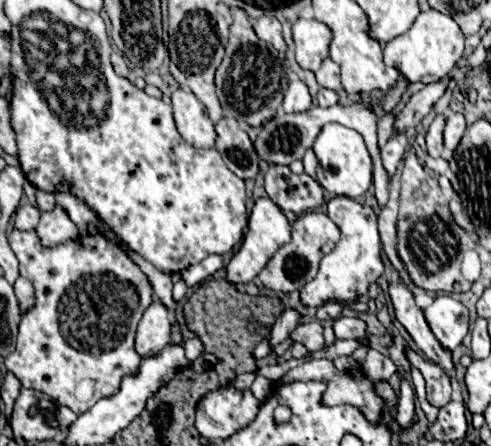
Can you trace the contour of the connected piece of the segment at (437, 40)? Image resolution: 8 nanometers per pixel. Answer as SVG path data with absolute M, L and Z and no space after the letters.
M426 10L422 12L412 28L396 36L384 46L384 64L398 68L408 82L430 82L430 80L440 80L448 76L456 62L464 54L464 34L460 26L446 14L436 12L436 10Z

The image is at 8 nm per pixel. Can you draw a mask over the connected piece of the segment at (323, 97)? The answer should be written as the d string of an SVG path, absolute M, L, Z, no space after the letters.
M320 88L320 92L318 92L318 104L320 106L334 106L336 102L338 102L338 94L334 90Z

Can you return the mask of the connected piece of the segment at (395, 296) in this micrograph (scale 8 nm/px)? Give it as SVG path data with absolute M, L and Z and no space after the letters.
M404 284L390 286L390 298L392 298L392 304L394 304L396 320L408 330L408 334L416 342L418 350L430 362L438 364L440 368L444 368L446 374L450 374L454 370L450 352L440 346L440 342L436 340L436 336L432 336L432 332L428 328L428 322L426 322L426 318L422 314L422 310L416 308L416 304L414 304L412 292Z

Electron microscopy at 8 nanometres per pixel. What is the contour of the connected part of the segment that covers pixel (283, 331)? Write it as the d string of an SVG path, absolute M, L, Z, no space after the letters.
M286 308L286 310L282 312L282 316L276 320L274 328L272 328L272 334L270 334L272 346L276 346L276 344L284 342L284 340L292 334L292 330L300 324L300 318L302 318L302 316L298 314L298 310Z

